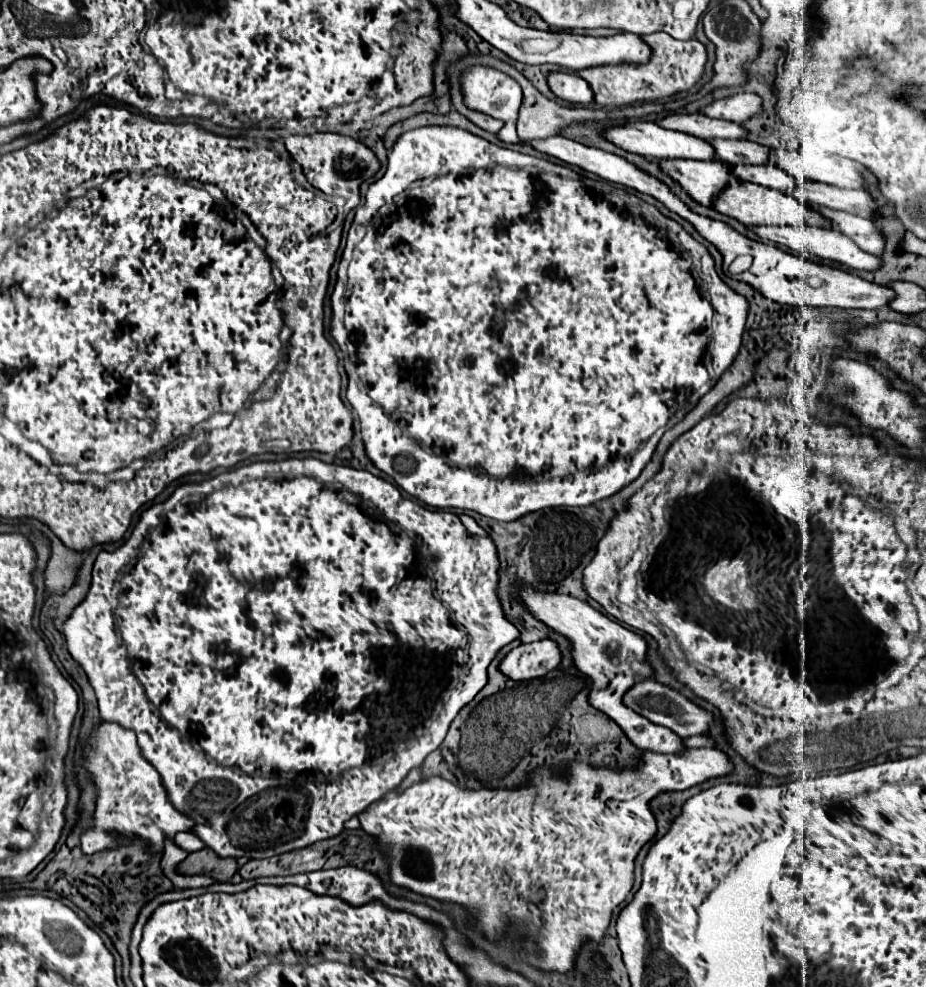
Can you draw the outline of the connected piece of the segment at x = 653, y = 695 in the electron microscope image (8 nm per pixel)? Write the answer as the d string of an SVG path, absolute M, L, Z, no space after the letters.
M645 679L645 681L639 681L637 685L633 685L625 697L623 697L623 703L633 709L635 713L643 715L645 719L649 719L651 723L655 725L661 725L661 727L667 727L671 729L673 733L677 733L679 737L691 737L691 735L703 735L709 725L711 725L711 713L697 707L695 703L691 703L689 699L685 699L681 693L653 681L653 679Z

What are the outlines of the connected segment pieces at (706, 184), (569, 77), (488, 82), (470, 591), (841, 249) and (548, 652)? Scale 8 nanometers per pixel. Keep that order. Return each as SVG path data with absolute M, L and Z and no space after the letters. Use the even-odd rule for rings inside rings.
M661 159L661 171L677 181L683 191L699 205L711 205L715 195L733 183L737 177L721 159L693 161L693 159Z
M557 71L557 73L549 73L547 75L547 83L549 89L573 103L573 105L589 105L593 103L593 91L589 85L585 85L585 81L581 81L581 77L577 73L567 73L567 71Z
M471 65L461 73L461 91L463 91L463 101L469 109L487 113L495 119L503 119L503 129L497 133L499 141L503 141L503 143L523 143L519 139L514 125L518 118L523 94L519 83L513 77L509 77L507 73L497 71L493 67L487 67L487 65Z
M289 457L280 461L275 462L254 462L248 465L241 465L231 470L227 470L224 473L213 477L213 479L207 479L203 483L197 483L197 485L181 485L175 489L175 493L161 505L153 505L151 509L147 509L141 517L141 521L137 523L135 531L131 533L131 537L113 553L109 551L101 551L97 561L95 561L95 567L93 567L93 583L91 583L91 589L85 597L85 601L81 605L77 605L71 613L71 617L65 621L65 627L63 627L63 633L65 633L65 639L67 639L67 647L69 647L69 653L73 655L73 659L85 669L87 677L89 677L89 683L93 685L95 689L95 695L97 695L97 701L99 701L99 713L101 713L101 719L103 721L113 721L113 723L119 723L121 727L125 729L133 729L137 733L137 741L139 741L139 747L145 755L145 759L149 763L153 763L157 767L157 771L161 773L163 777L163 785L167 787L167 793L169 793L169 799L171 803L175 805L177 811L181 811L183 815L191 817L197 825L193 829L195 835L199 835L199 839L211 847L219 857L251 857L251 859L269 859L269 857L275 857L275 855L283 855L287 851L295 851L295 849L303 849L307 845L313 845L317 841L323 841L323 839L331 839L331 837L337 837L341 831L343 831L343 825L353 817L357 815L359 811L367 809L373 801L381 799L387 791L395 789L405 777L407 773L421 765L425 761L425 757L435 751L441 741L445 739L447 735L447 729L451 725L451 721L455 719L455 715L485 687L487 683L487 667L489 663L493 661L493 657L497 655L497 651L501 647L505 647L507 643L511 643L513 639L519 637L519 631L515 625L511 625L505 617L503 617L503 609L501 609L501 603L497 599L497 593L495 593L495 587L497 587L497 571L499 571L499 561L497 561L497 549L493 545L493 541L489 537L477 537L477 535L471 535L465 525L461 523L461 519L455 515L455 513L447 513L447 511L431 511L431 509L425 509L405 497L401 497L399 489L375 475L371 475L369 471L357 471L357 469L351 469L351 467L339 467L335 463L323 463L319 459L313 459L313 457L307 457L307 459L299 459L295 457ZM413 533L427 545L427 549L431 551L431 557L433 561L429 561L429 557L425 557L425 545L421 545L421 541L417 541L417 537L413 537ZM445 605L457 613L455 621L453 617L449 617L449 609L445 609Z
M787 225L787 227L749 227L749 229L751 229L755 235L759 235L763 241L789 247L791 251L797 251L797 253L803 253L803 255L815 255L815 257L825 259L825 261L841 263L841 265L851 267L851 269L873 271L873 269L879 269L879 265L881 265L881 259L879 259L879 257L861 251L849 237L845 237L843 233L833 231L833 229L811 227L811 225L799 225L799 227L789 227L789 225Z
M551 639L511 649L499 663L499 671L513 681L531 681L545 677L561 663L559 647Z

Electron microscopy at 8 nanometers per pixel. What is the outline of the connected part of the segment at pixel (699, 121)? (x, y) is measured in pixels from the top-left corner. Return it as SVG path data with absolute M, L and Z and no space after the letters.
M675 113L675 115L667 115L663 119L657 119L655 123L665 127L665 129L673 129L673 131L695 135L699 139L713 139L713 137L743 139L745 133L747 133L743 127L739 127L733 121L711 119L711 117L705 117L701 113L693 113L693 115Z

